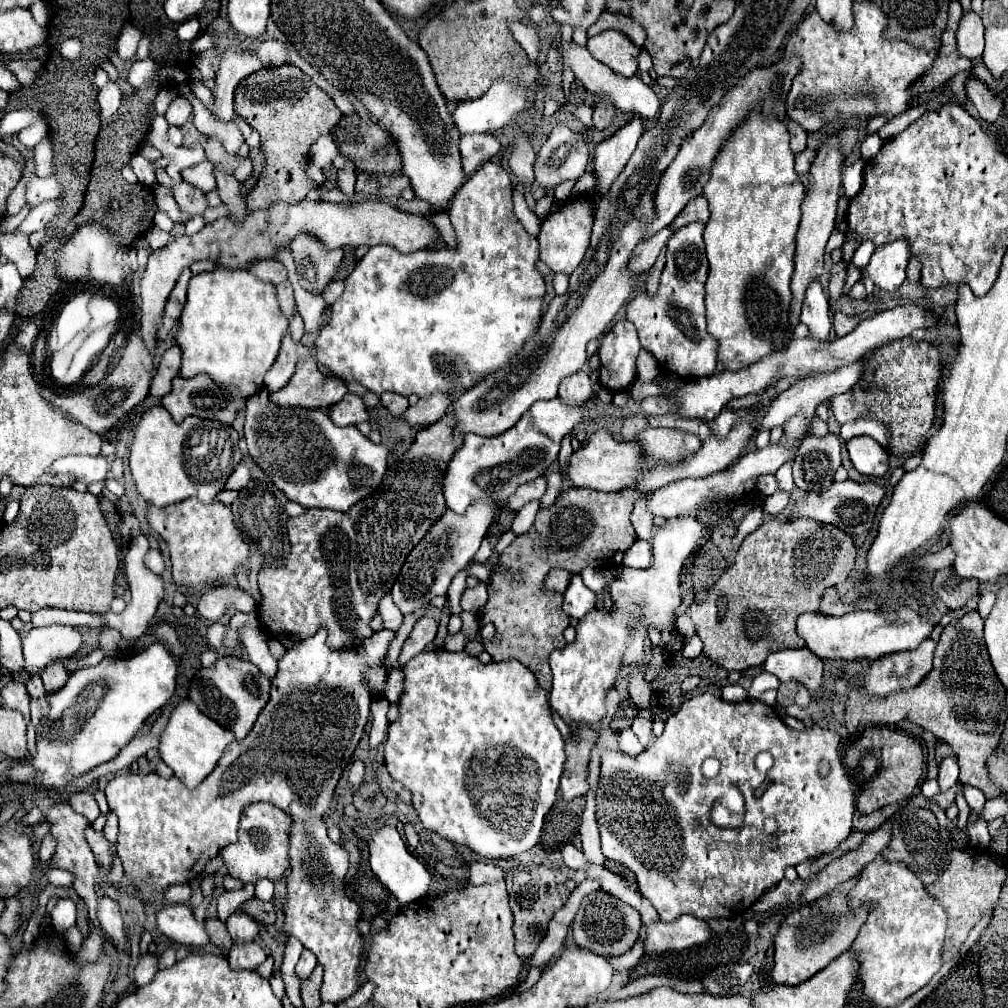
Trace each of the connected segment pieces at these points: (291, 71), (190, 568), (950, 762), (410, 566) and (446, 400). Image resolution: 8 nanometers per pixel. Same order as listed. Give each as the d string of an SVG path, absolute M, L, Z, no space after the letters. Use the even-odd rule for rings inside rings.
M281 65L259 69L237 85L235 113L245 117L247 123L261 135L261 149L267 157L267 167L263 169L257 187L247 197L247 207L257 211L277 201L303 201L305 195L317 187L305 175L309 147L321 133L327 133L341 119L341 111L333 99L321 91L301 69L293 65Z
M187 499L181 505L171 507L155 507L149 505L147 521L151 529L165 539L171 553L173 563L173 581L185 587L211 587L211 585L227 585L237 567L243 567L247 561L249 547L243 541L239 529L233 523L231 509L213 501L211 505L203 505L201 501Z
M953 757L943 759L943 763L939 765L939 777L937 777L941 791L951 789L951 787L957 783L957 779L959 779L959 767L957 767L957 761L955 761Z
M481 499L481 501L473 501L463 515L457 515L451 509L447 509L435 521L435 525L423 537L423 541L419 541L419 545L415 545L415 549L407 555L405 565L391 589L391 597L403 615L417 613L419 609L427 607L433 597L447 593L451 579L473 561L497 511L499 511L497 501Z
M433 393L429 397L423 397L417 401L417 405L409 407L401 417L407 419L411 425L427 427L439 421L447 409L451 407L451 397L449 393Z

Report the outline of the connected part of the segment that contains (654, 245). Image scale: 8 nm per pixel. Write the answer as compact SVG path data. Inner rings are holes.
M663 229L655 237L651 237L651 241L639 241L637 249L631 255L631 261L627 263L627 271L633 273L635 277L647 273L653 267L655 259L659 257L659 251L667 245L671 235L673 235L673 231Z

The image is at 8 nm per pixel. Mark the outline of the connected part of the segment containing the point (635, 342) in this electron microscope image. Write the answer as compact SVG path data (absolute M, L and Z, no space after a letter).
M617 321L599 345L599 383L609 391L627 391L635 381L635 359L641 351L639 335L629 321Z

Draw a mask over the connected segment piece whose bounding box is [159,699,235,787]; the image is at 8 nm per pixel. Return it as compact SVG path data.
M183 699L171 713L169 723L159 739L159 755L187 787L197 787L217 765L225 747L235 741L233 733L205 717L191 699Z

